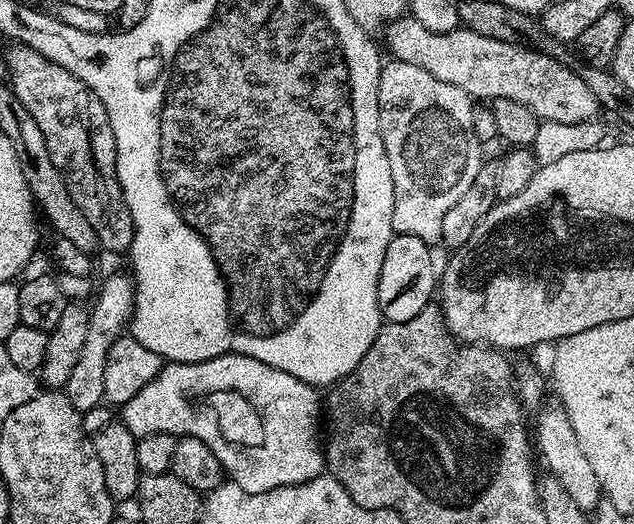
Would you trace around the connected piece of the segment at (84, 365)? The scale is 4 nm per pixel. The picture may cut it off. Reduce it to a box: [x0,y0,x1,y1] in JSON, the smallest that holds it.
[65,273,135,413]

